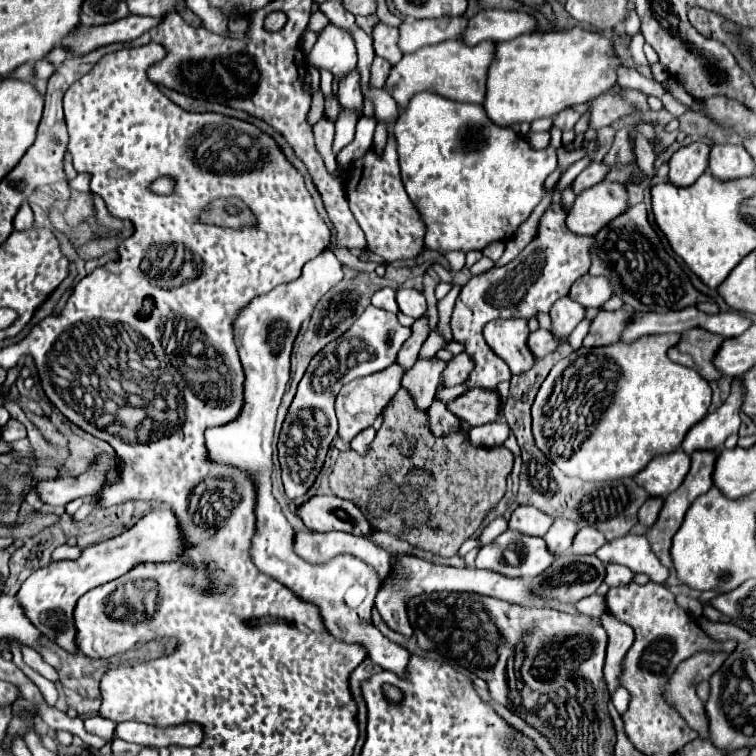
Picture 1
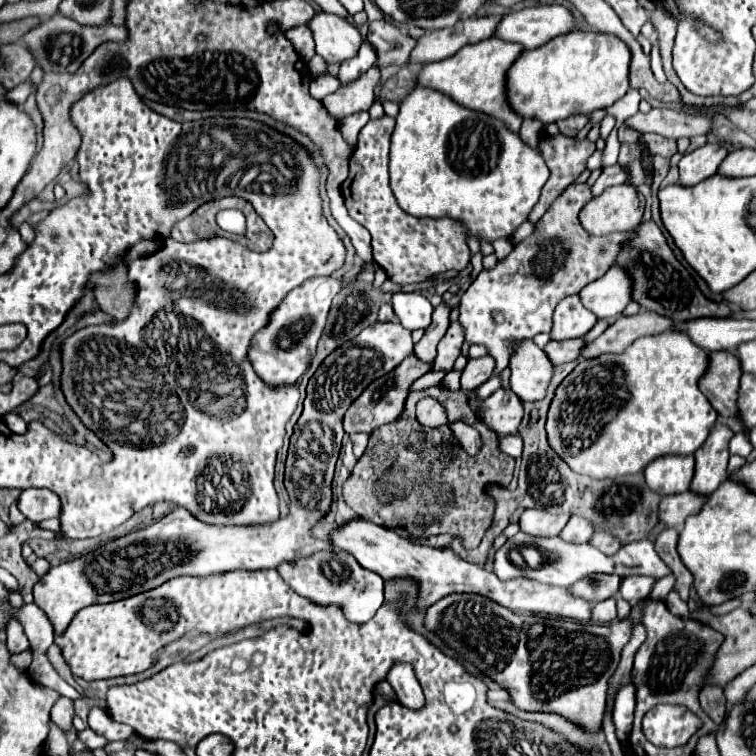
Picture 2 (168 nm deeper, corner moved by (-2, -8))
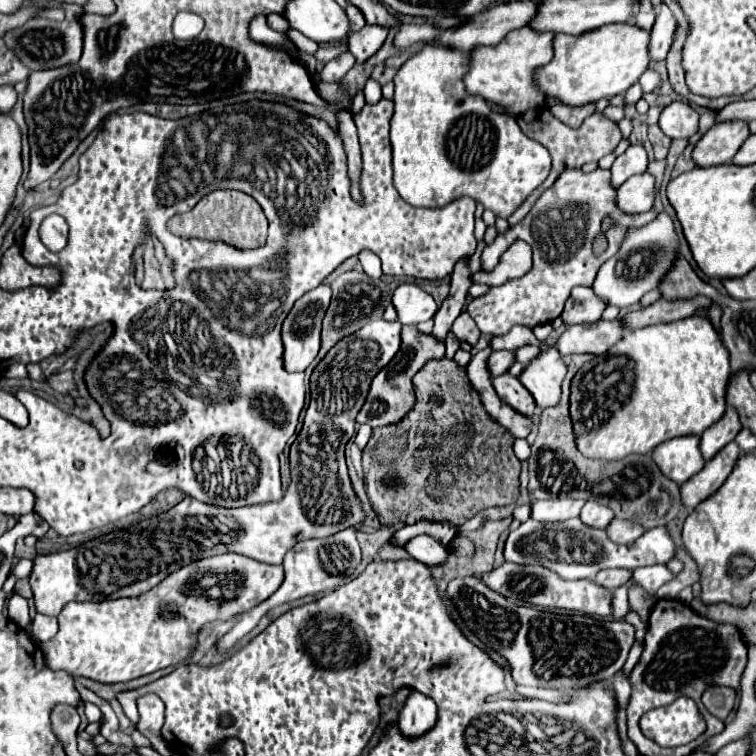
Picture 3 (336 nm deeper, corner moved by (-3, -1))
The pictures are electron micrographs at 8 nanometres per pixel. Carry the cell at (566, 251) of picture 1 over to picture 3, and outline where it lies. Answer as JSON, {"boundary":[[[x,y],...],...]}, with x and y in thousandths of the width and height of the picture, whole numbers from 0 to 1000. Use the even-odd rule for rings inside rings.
{"boundary":[[[749,224],[749,226],[743,226],[741,234],[735,237],[735,242],[714,258],[714,263],[706,269],[706,274],[693,287],[693,292],[688,292],[685,298],[672,300],[669,308],[661,308],[638,332],[638,356],[640,358],[651,358],[656,353],[661,337],[667,335],[667,329],[672,329],[683,316],[690,316],[706,332],[706,351],[704,351],[701,361],[696,361],[688,369],[677,369],[677,372],[672,372],[672,374],[667,374],[661,380],[648,380],[648,385],[643,390],[638,390],[632,396],[624,396],[619,401],[622,419],[630,425],[630,430],[632,430],[632,435],[638,440],[672,440],[680,430],[693,430],[693,433],[706,435],[706,433],[712,433],[717,427],[733,425],[735,419],[741,419],[741,414],[746,409],[746,401],[749,401],[757,380],[762,380],[762,377],[780,380],[786,374],[786,366],[788,366],[791,356],[796,353],[796,348],[802,348],[817,332],[817,327],[823,324],[825,311],[828,311],[828,303],[831,300],[857,298],[862,290],[868,290],[868,284],[870,284],[868,279],[854,279],[854,282],[847,282],[847,284],[825,284],[815,274],[815,250],[807,247],[807,226],[799,226],[799,224],[788,224],[783,229],[772,229],[767,224]],[[802,284],[812,287],[815,298],[810,303],[804,303],[804,308],[802,308],[802,319],[804,319],[802,332],[796,337],[788,337],[786,335],[786,316],[791,313],[796,290]]]}

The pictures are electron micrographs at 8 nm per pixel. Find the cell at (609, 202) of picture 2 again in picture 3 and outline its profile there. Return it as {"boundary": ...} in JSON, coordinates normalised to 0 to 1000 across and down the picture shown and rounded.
{"boundary":[[[849,229],[833,234],[823,247],[815,250],[817,274],[825,282],[852,282],[865,271],[865,234],[860,229]]]}

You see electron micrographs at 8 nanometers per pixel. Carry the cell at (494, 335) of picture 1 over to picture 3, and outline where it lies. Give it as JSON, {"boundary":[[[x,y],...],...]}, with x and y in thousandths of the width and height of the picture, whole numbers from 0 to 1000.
{"boundary":[[[725,459],[690,491],[688,504],[704,520],[709,536],[714,541],[725,541],[741,528],[741,512],[749,491],[751,488],[735,459]]]}

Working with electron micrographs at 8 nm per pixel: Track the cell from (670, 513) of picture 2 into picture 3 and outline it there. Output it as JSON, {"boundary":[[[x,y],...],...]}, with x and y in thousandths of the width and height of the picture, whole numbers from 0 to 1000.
{"boundary":[[[968,583],[968,586],[963,586],[963,591],[958,591],[958,597],[952,597],[952,602],[947,602],[947,607],[934,610],[931,620],[902,642],[902,647],[899,647],[902,665],[907,671],[921,671],[926,663],[931,663],[944,649],[950,649],[950,644],[966,628],[976,604],[979,604],[979,594]]]}

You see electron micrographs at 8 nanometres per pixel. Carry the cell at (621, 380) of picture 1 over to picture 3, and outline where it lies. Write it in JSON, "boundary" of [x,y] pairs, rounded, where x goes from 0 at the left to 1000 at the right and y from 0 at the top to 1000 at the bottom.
{"boundary":[[[918,417],[881,430],[839,435],[802,470],[778,478],[757,501],[754,549],[765,594],[783,607],[815,610],[836,599],[860,599],[868,589],[892,578],[929,575],[960,544],[963,504],[963,464],[937,419]]]}

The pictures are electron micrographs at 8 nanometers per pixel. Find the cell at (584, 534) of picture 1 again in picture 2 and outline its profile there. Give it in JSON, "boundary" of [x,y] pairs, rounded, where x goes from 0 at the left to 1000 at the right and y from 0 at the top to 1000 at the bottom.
{"boundary":[[[787,704],[784,712],[779,714],[782,722],[787,722],[790,728],[795,728],[798,733],[813,733],[821,725],[821,717],[816,712],[808,712],[800,704]]]}

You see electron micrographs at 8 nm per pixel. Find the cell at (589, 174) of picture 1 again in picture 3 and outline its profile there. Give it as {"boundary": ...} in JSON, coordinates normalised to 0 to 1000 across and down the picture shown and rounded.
{"boundary":[[[833,192],[810,218],[810,247],[820,247],[831,234],[852,229],[857,221],[857,205],[849,192]]]}

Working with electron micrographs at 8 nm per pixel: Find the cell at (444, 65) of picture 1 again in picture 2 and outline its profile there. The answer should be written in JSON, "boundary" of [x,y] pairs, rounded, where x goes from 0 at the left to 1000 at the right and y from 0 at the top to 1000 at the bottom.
{"boundary":[[[647,50],[647,53],[639,53],[634,58],[620,58],[620,61],[612,61],[597,77],[562,85],[549,103],[549,114],[573,116],[583,124],[591,124],[604,138],[610,138],[620,146],[628,146],[628,148],[642,148],[647,153],[655,153],[676,175],[687,175],[692,159],[687,153],[681,153],[681,148],[671,138],[668,95],[671,95],[671,87],[676,87],[689,69],[692,69],[692,61],[665,56],[660,50]]]}

